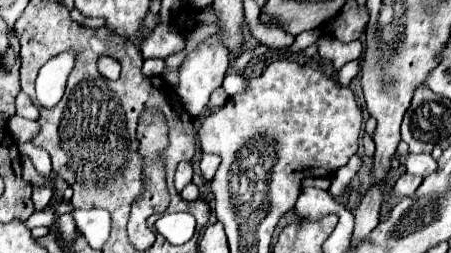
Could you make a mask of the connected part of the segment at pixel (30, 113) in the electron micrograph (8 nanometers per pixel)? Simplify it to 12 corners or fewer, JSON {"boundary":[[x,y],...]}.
{"boundary":[[23,92],[17,96],[17,116],[37,120],[39,109]]}

